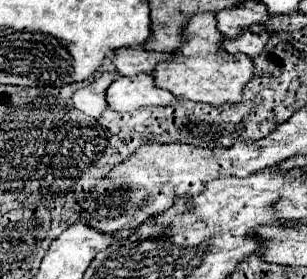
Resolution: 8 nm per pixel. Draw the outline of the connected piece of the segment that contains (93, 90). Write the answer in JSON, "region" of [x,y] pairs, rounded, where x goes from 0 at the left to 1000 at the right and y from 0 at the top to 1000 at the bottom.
{"region":[[[326,262],[313,269],[280,312],[254,319],[235,341],[235,369],[254,398],[293,412],[293,419],[326,419],[326,405],[352,384],[345,369],[345,319],[371,290],[371,262]]]}

